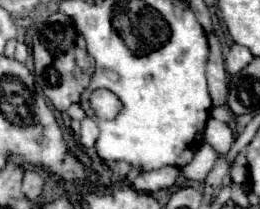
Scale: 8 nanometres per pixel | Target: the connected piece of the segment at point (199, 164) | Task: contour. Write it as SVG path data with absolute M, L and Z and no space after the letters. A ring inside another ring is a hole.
M203 144L203 146L195 152L193 160L183 168L183 174L185 174L189 180L203 180L203 178L211 172L217 156L219 156L219 154L217 154L209 144Z

